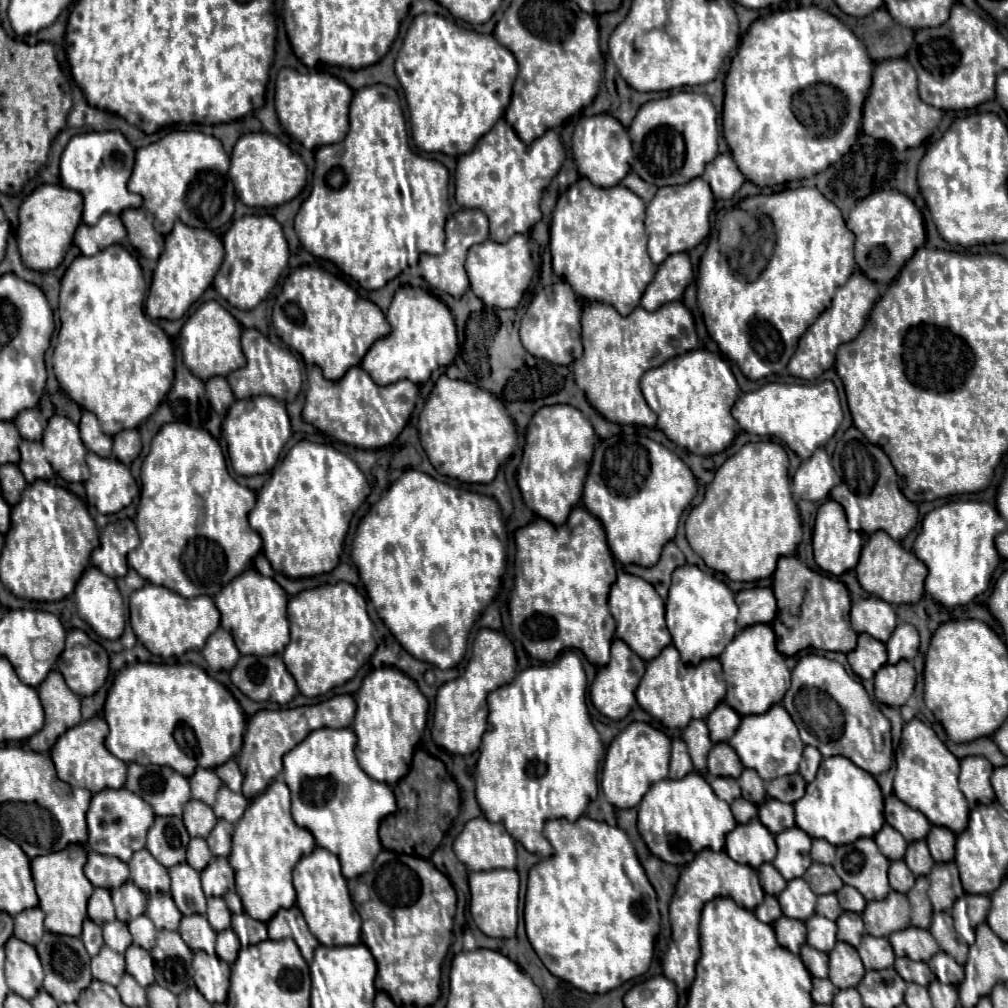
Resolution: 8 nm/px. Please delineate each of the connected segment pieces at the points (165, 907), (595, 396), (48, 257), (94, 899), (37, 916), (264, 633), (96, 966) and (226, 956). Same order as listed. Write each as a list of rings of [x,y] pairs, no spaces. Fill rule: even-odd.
[[[159,893],[159,895],[151,895],[149,903],[147,903],[147,917],[151,917],[153,925],[161,931],[175,931],[179,927],[181,921],[181,913],[179,909],[175,909],[175,903],[171,901],[171,895],[167,893]]]
[[[673,301],[657,311],[637,307],[631,315],[621,317],[611,305],[591,302],[583,309],[581,331],[585,351],[575,361],[575,383],[587,401],[611,423],[655,427],[657,417],[645,403],[639,381],[647,369],[697,347],[699,341],[689,309],[681,301]]]
[[[41,185],[37,187],[19,209],[19,231],[17,231],[17,243],[19,253],[25,263],[25,267],[33,271],[51,271],[55,269],[67,249],[71,247],[75,229],[81,223],[81,211],[83,211],[83,199],[77,191],[65,189],[61,185]]]
[[[95,889],[89,901],[89,919],[95,921],[97,925],[115,921],[115,909],[113,909],[113,901],[111,901],[111,893],[109,889]]]
[[[39,907],[33,909],[25,909],[19,915],[15,915],[15,937],[29,943],[29,945],[37,945],[39,937],[43,937],[45,927],[43,927],[43,917],[45,913]]]
[[[247,569],[235,581],[227,583],[215,597],[215,605],[221,611],[221,627],[227,627],[235,637],[235,645],[241,655],[281,655],[289,643],[289,621],[287,621],[287,593],[285,589],[257,573]]]
[[[103,945],[97,957],[91,959],[91,971],[93,979],[105,981],[111,985],[119,985],[123,973],[125,973],[125,957]]]
[[[225,929],[223,933],[217,933],[215,951],[223,961],[233,965],[233,961],[239,955],[239,939],[237,939],[237,935],[231,929]]]

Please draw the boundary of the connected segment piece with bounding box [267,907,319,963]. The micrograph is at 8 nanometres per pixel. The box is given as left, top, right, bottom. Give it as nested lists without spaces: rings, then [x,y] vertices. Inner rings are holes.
[[[291,907],[291,909],[281,909],[269,923],[267,923],[267,929],[269,929],[269,939],[285,939],[285,937],[291,937],[301,955],[305,957],[307,963],[311,963],[313,959],[313,951],[315,947],[319,945],[319,941],[311,935],[301,911],[297,907]]]

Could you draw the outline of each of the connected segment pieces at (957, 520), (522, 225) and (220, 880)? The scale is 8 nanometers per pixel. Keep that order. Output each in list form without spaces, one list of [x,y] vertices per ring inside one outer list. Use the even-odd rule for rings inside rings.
[[[951,501],[945,503],[923,519],[923,529],[913,543],[913,553],[929,569],[925,591],[941,605],[955,607],[967,605],[981,595],[999,565],[995,537],[1007,527],[997,509],[983,501]]]
[[[499,119],[495,127],[481,137],[471,153],[457,160],[455,171],[455,201],[465,209],[481,209],[491,223],[491,239],[507,241],[515,233],[529,233],[541,219],[541,195],[553,181],[565,161],[565,149],[557,131],[549,129],[531,145],[519,141],[517,133]]]
[[[215,857],[207,869],[201,871],[203,891],[207,897],[223,897],[233,889],[233,869],[225,857]]]

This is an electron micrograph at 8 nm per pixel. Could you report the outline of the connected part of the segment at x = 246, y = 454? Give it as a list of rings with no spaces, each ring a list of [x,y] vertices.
[[[251,397],[235,401],[223,421],[223,439],[227,441],[229,459],[237,475],[249,477],[257,473],[269,473],[277,463],[283,445],[291,437],[291,423],[285,405],[275,401],[275,397]]]

